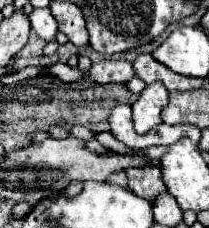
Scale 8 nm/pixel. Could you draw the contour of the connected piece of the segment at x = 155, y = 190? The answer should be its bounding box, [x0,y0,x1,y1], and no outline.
[127,167,165,203]

